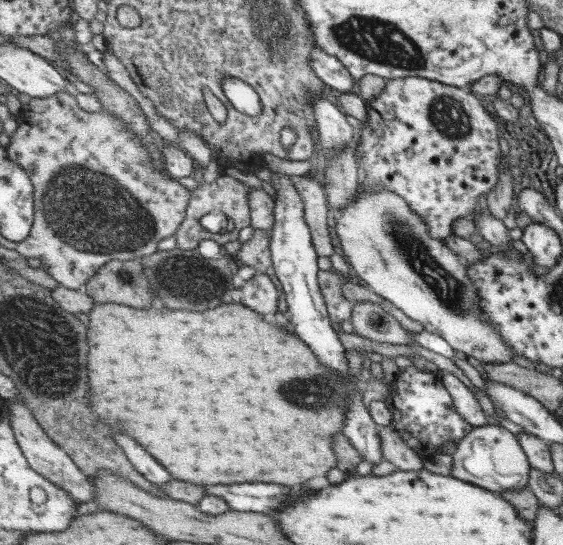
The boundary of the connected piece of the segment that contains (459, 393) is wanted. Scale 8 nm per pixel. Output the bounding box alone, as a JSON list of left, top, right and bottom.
[440,370,489,427]

